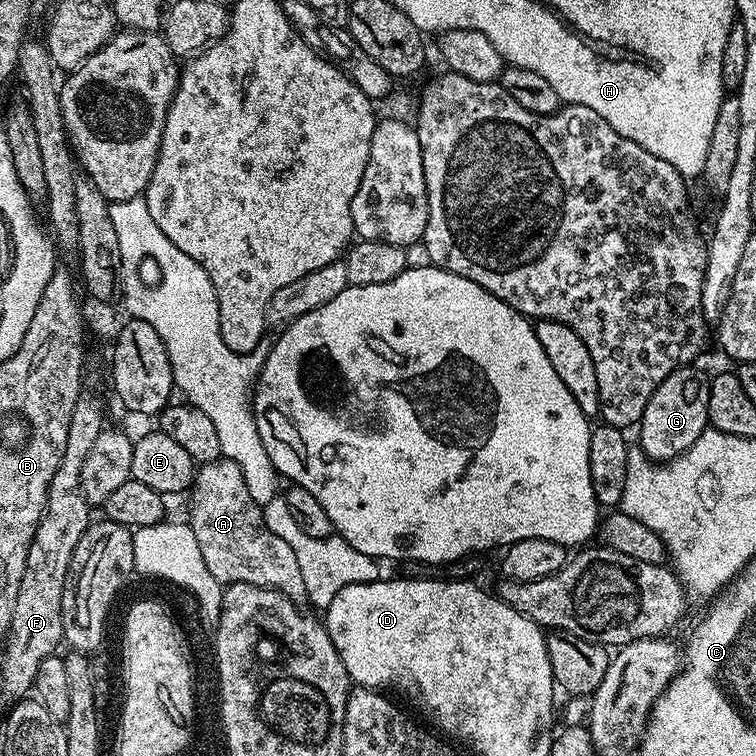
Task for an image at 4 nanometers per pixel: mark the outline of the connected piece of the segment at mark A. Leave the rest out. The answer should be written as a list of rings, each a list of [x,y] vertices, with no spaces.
[[[219,458],[199,465],[192,481],[191,496],[190,525],[198,538],[203,561],[220,585],[246,582],[273,588],[297,602],[307,597],[298,557],[290,550],[290,545],[266,526],[263,507],[250,498],[250,490],[246,490],[246,481],[242,479],[242,470],[238,470],[237,463]]]

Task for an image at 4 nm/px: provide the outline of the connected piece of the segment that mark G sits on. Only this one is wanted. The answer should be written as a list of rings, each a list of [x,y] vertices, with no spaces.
[[[681,366],[670,373],[650,394],[646,410],[638,425],[640,440],[638,446],[653,462],[672,460],[680,456],[709,427],[708,407],[710,406],[710,380],[696,369],[696,366]]]

